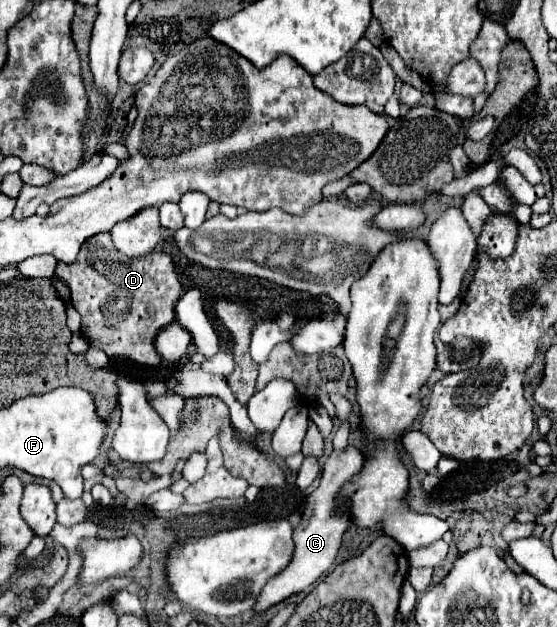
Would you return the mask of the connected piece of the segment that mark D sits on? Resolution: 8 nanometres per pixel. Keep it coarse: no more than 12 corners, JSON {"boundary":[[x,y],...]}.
{"boundary":[[109,233],[57,263],[81,333],[159,365],[183,287],[167,253],[127,259]]}

